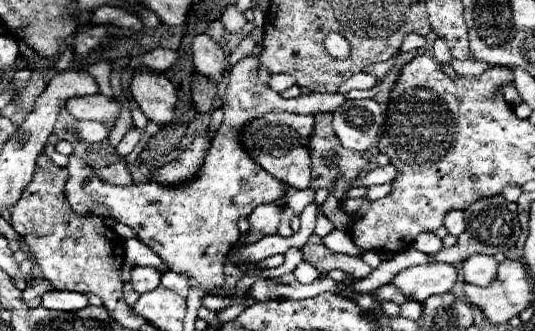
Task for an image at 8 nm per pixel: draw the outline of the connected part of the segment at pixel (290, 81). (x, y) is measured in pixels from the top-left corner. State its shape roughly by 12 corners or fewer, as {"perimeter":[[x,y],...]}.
{"perimeter":[[271,75],[269,87],[277,93],[297,85],[291,75]]}

